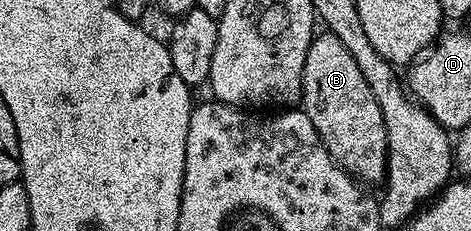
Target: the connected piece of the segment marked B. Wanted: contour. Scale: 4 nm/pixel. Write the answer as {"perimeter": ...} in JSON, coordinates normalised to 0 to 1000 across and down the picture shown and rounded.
{"perimeter":[[[696,143],[667,147],[639,320],[635,446],[652,506],[660,506],[660,541],[669,541],[694,662],[703,662],[709,697],[747,775],[775,801],[807,797],[815,779],[826,632],[813,489],[762,281],[754,281],[754,247],[745,247],[720,160]]]}

